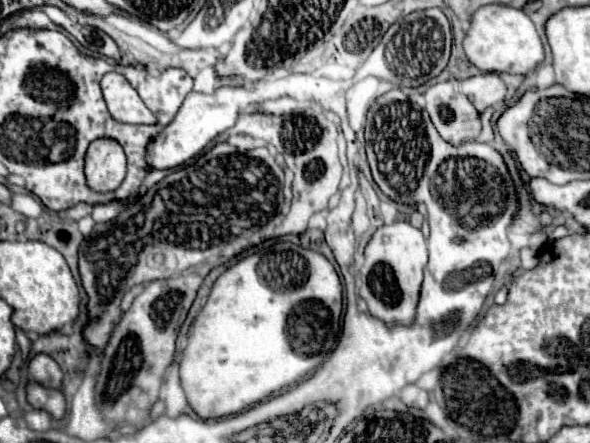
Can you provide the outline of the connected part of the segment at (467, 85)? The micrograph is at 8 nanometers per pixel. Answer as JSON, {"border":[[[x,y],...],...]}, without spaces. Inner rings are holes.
{"border":[[[478,74],[460,82],[460,90],[468,96],[478,112],[484,112],[488,106],[504,102],[506,84],[500,74]]]}

